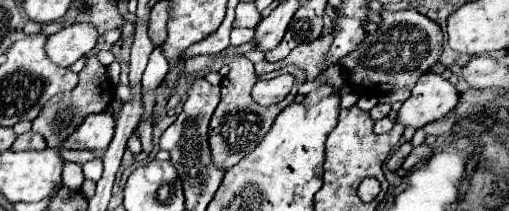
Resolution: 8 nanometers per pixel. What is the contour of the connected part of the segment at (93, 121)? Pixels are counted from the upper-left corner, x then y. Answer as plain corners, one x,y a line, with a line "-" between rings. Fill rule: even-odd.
110,111
88,115
84,123
62,143
64,149
102,149
110,145
114,137
114,115

